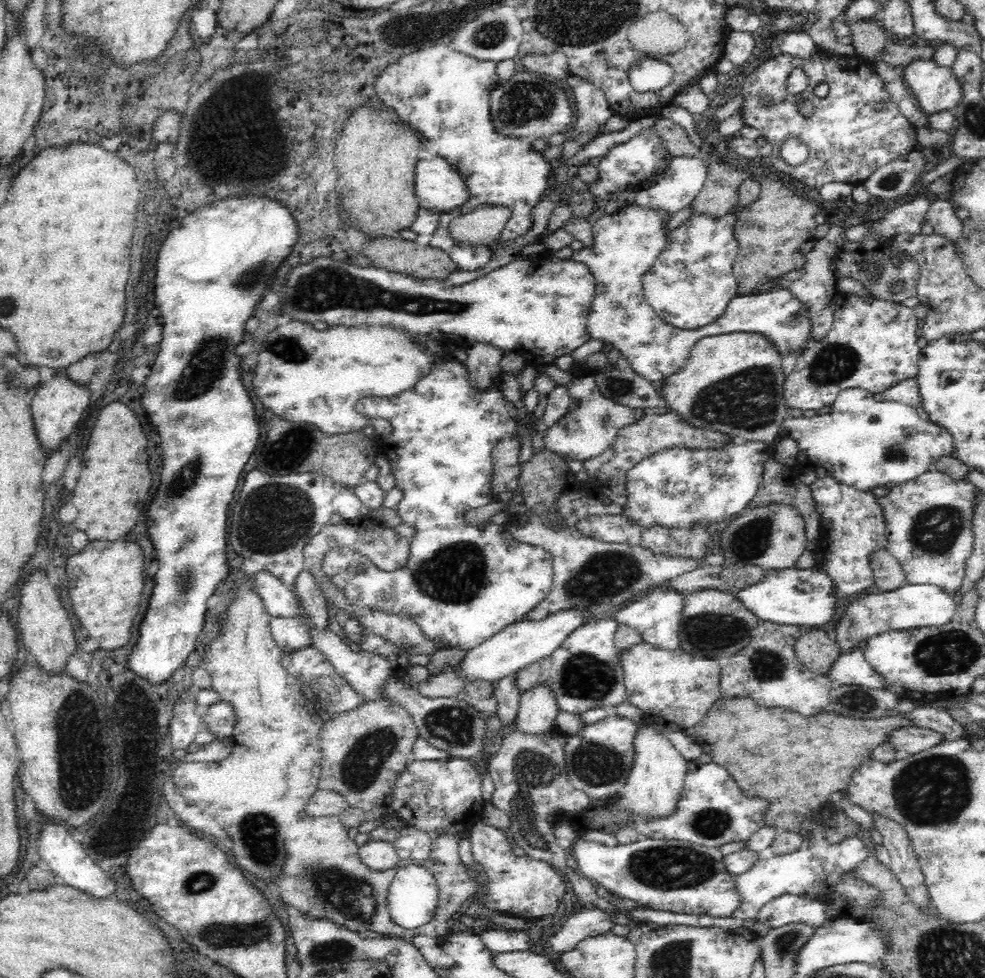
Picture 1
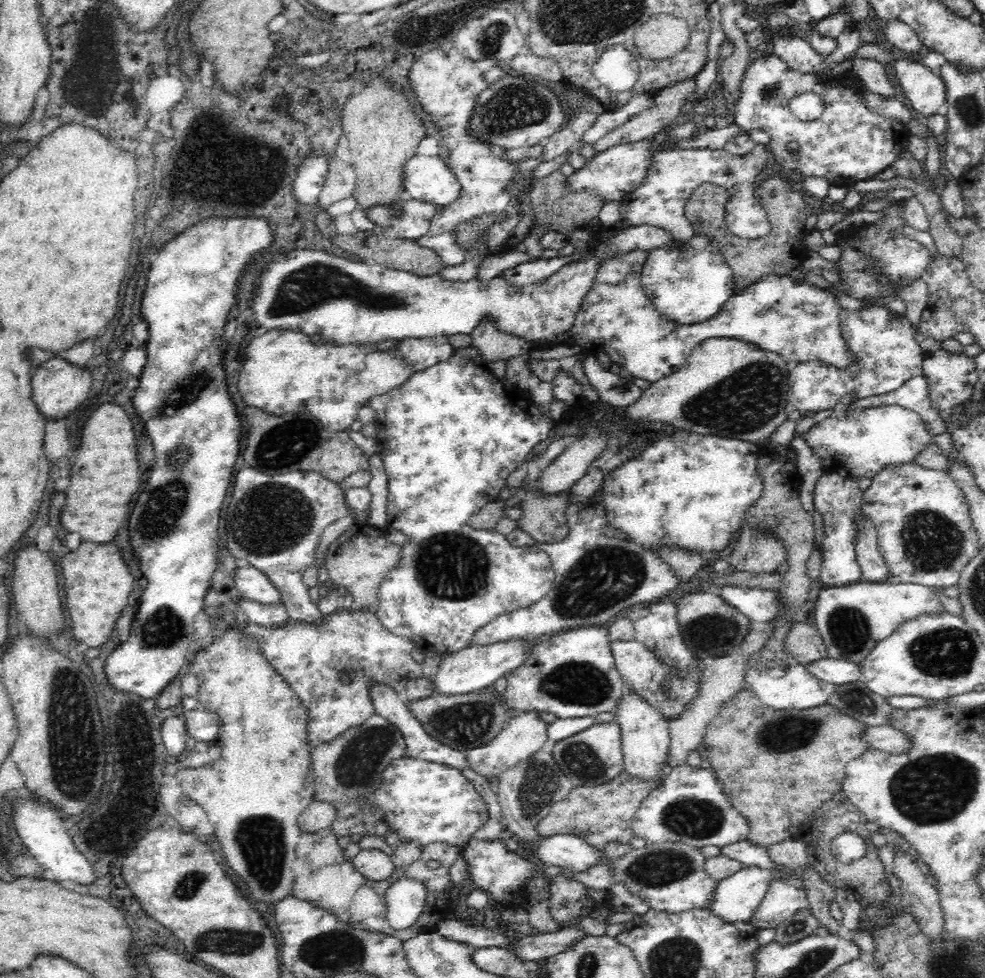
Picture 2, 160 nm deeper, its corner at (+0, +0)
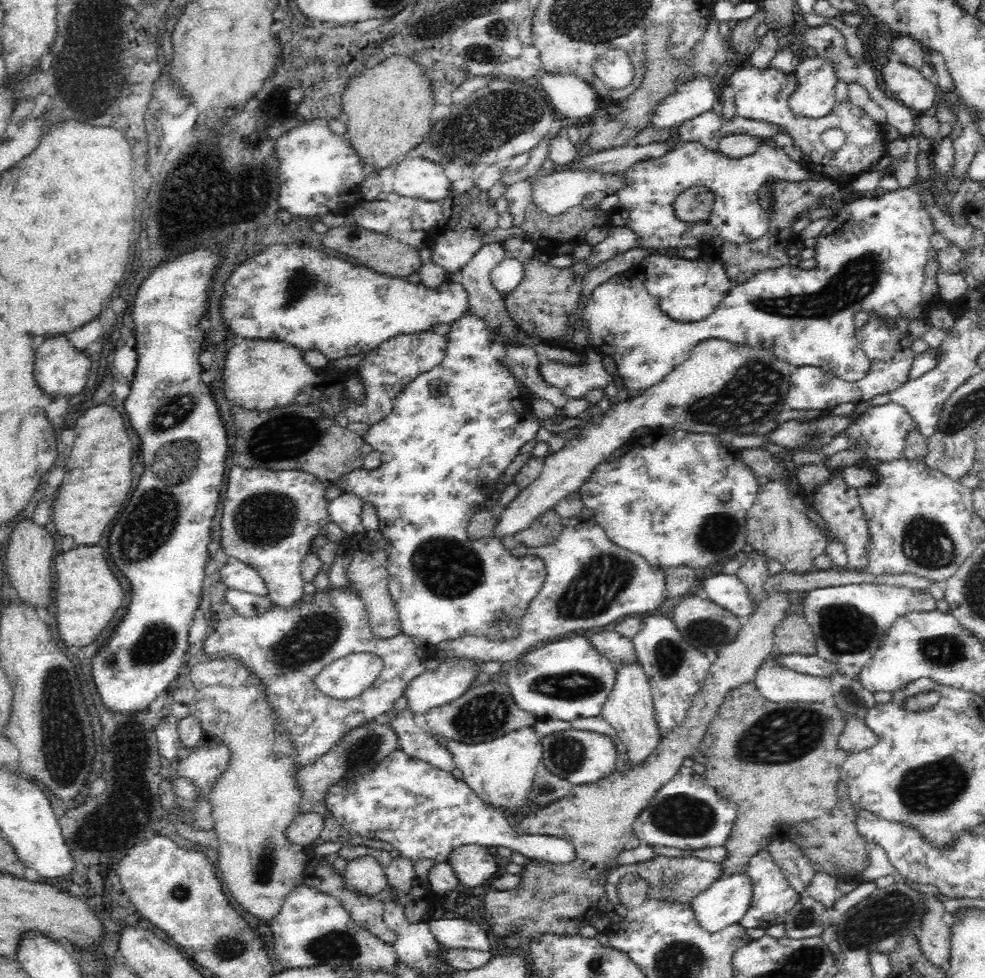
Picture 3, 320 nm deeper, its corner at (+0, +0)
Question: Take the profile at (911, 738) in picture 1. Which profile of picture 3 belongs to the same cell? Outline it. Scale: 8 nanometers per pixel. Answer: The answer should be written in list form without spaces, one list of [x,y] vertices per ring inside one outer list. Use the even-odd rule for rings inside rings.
[[[846,713],[846,726],[844,733],[840,736],[839,744],[841,748],[849,752],[860,752],[860,750],[873,748],[881,742],[879,734],[875,734],[863,719],[856,718],[852,714]]]

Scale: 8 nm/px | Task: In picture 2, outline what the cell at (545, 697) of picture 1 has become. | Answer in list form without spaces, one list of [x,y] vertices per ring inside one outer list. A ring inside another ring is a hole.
[[[524,709],[507,720],[507,723],[504,723],[504,728],[491,742],[488,742],[484,747],[464,752],[464,754],[470,765],[473,766],[472,770],[494,783],[502,770],[518,764],[524,758],[530,758],[534,751],[547,747],[549,744],[547,730],[548,723],[540,718],[539,710]]]

